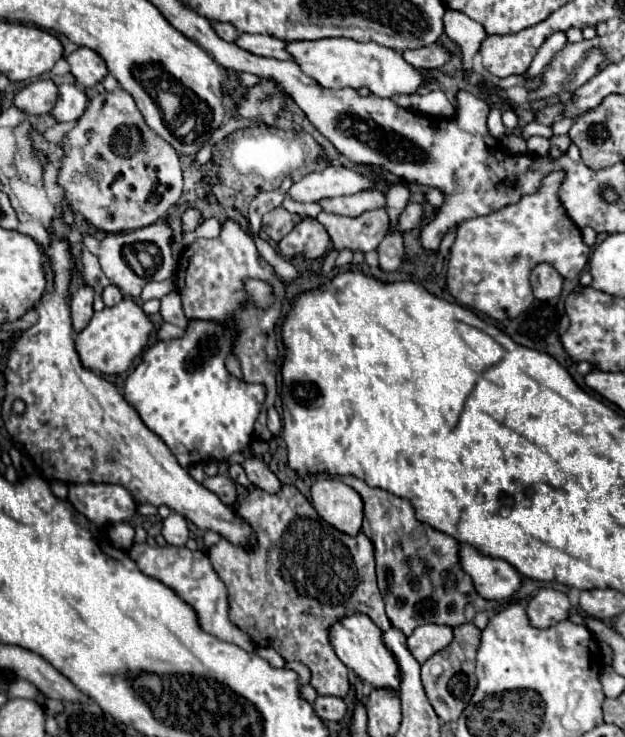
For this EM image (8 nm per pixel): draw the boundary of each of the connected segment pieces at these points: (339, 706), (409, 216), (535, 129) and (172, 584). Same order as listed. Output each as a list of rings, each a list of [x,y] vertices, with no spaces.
[[[317,697],[313,709],[323,721],[341,721],[345,717],[345,703],[339,697]]]
[[[409,203],[407,207],[405,207],[405,211],[401,213],[401,217],[399,217],[399,231],[401,233],[405,233],[405,231],[409,231],[409,229],[413,229],[413,227],[417,227],[417,223],[419,223],[419,219],[421,219],[421,207],[417,205],[417,203]]]
[[[529,123],[523,127],[523,137],[529,139],[531,135],[541,135],[541,137],[551,137],[553,133],[551,131],[545,131],[545,125],[541,123]]]
[[[135,543],[129,551],[129,557],[137,563],[137,567],[161,581],[163,585],[167,585],[169,589],[173,589],[187,605],[193,607],[199,627],[209,633],[215,635],[227,643],[235,643],[245,651],[253,651],[253,643],[251,639],[247,639],[247,635],[243,635],[243,631],[239,631],[239,627],[235,627],[229,621],[227,615],[227,589],[223,585],[223,581],[219,579],[219,575],[213,571],[207,555],[203,551],[189,551],[187,547],[149,547],[147,543]]]

